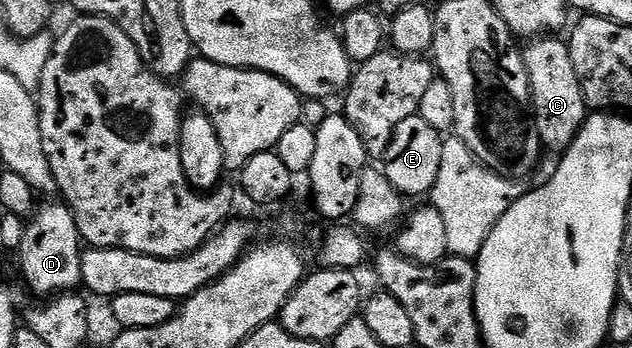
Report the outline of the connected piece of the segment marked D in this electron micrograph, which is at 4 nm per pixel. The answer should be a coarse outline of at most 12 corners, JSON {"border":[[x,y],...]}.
{"border":[[64,202],[26,222],[21,275],[41,297],[82,286],[83,240]]}

